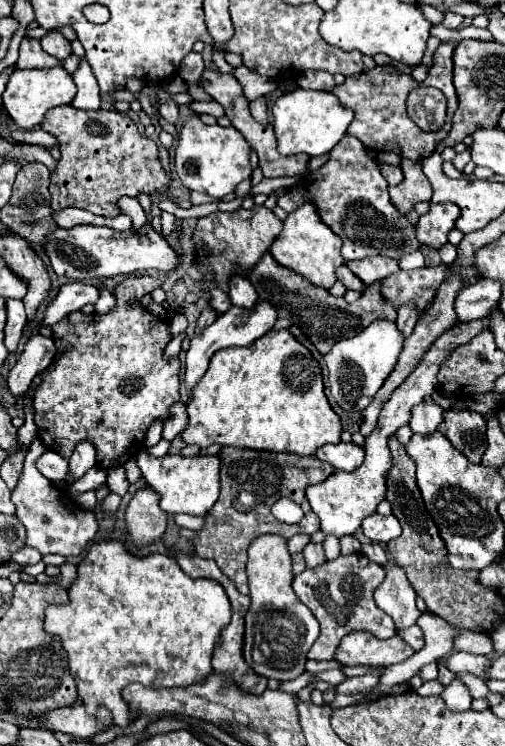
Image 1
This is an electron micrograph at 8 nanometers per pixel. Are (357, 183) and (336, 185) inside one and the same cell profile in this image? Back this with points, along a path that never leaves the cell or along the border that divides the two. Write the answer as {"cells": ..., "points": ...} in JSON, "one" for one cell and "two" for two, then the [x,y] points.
{"cells":"one","points":[[346,183]]}

